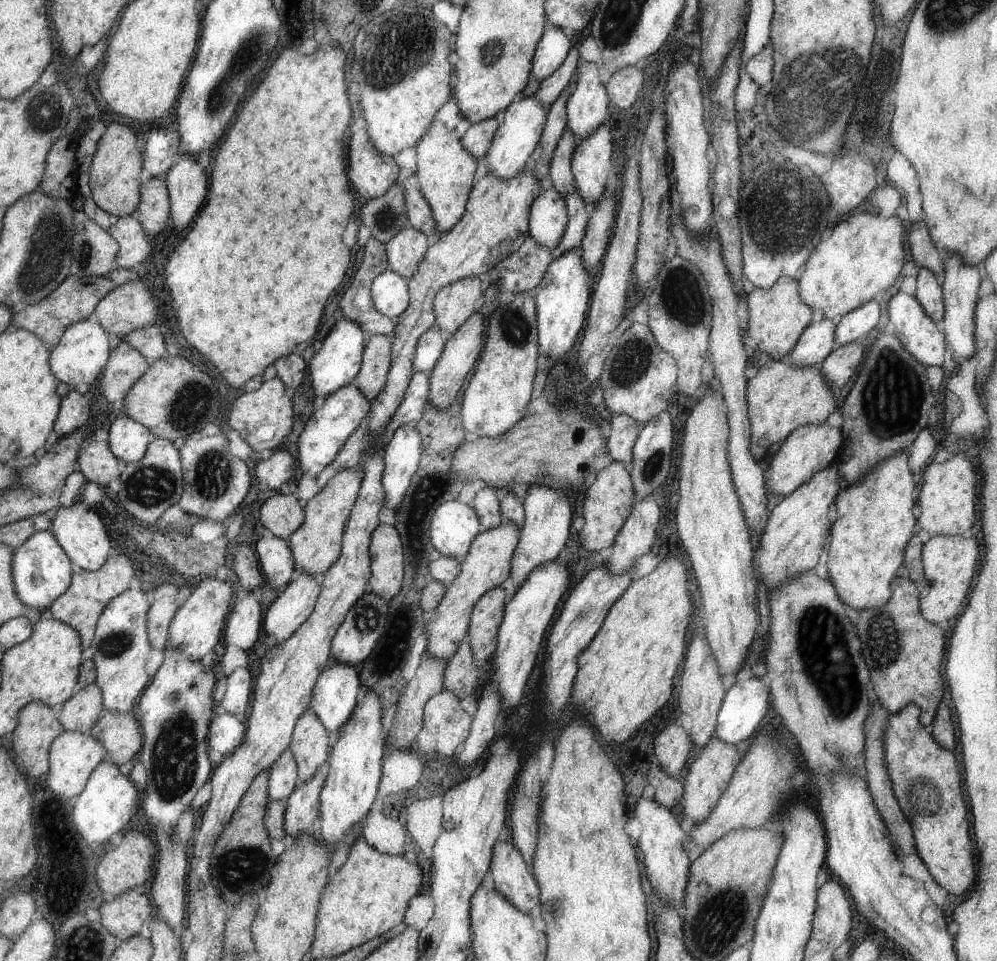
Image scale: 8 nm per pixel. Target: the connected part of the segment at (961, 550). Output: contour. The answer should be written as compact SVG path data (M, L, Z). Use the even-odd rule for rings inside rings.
M937 535L923 544L921 555L925 580L920 582L921 614L930 623L947 625L966 611L978 564L981 559L980 544L976 538L959 535Z

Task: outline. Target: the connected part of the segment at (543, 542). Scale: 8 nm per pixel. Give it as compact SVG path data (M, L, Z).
M549 484L530 485L527 492L523 494L523 508L525 522L520 528L519 546L514 554L513 572L511 579L511 589L513 592L521 589L524 582L527 582L530 574L538 568L558 559L558 554L562 552L566 540L568 540L568 530L570 530L570 520L572 510L565 496L560 496L556 492L558 488L550 487Z

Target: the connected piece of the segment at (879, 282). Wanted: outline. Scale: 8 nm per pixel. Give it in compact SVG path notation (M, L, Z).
M860 212L842 220L832 230L830 238L822 240L821 245L817 247L805 266L805 274L802 274L802 278L798 280L802 300L813 308L820 308L827 318L839 320L866 305L868 300L872 300L880 290L886 290L888 286L892 288L892 284L896 284L905 264L902 222L898 216L880 217L871 212Z

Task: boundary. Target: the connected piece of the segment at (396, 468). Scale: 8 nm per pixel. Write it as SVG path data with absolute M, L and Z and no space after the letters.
M405 425L394 432L392 441L383 449L385 470L381 479L386 494L385 507L388 510L398 510L406 490L410 486L412 476L417 472L420 465L421 453L424 450L423 439L414 426Z

